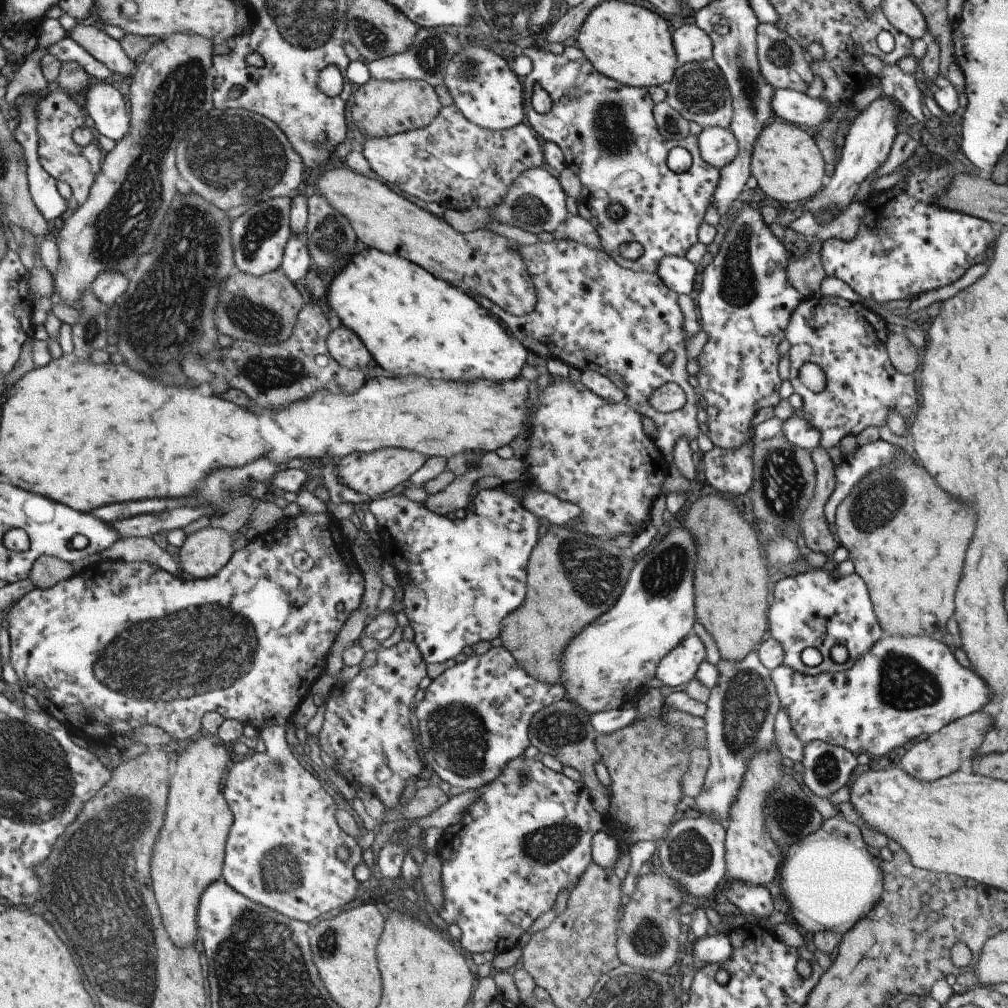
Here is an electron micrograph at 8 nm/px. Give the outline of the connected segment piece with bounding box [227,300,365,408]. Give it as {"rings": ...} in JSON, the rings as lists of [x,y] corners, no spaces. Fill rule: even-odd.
{"rings":[[[313,301],[311,304],[303,304],[299,312],[297,312],[297,317],[294,323],[293,328],[291,328],[291,334],[289,334],[289,338],[285,340],[285,342],[279,342],[278,344],[273,344],[270,346],[260,346],[259,344],[253,344],[253,342],[248,341],[237,341],[233,339],[233,344],[231,344],[230,349],[228,350],[229,356],[233,358],[233,360],[228,360],[227,362],[233,362],[233,368],[235,368],[235,372],[233,372],[233,376],[227,376],[227,384],[231,386],[231,388],[236,390],[241,390],[241,393],[247,394],[257,406],[261,406],[261,408],[275,408],[275,406],[287,406],[289,402],[297,402],[297,398],[305,398],[305,394],[313,394],[315,390],[333,390],[333,392],[337,392],[337,394],[353,394],[355,390],[359,390],[361,386],[363,386],[363,374],[361,372],[353,372],[353,370],[349,370],[349,368],[344,368],[343,366],[339,366],[337,362],[333,361],[333,358],[329,356],[329,352],[327,352],[327,348],[325,346],[325,338],[327,338],[327,334],[329,334],[329,324],[328,324],[328,313],[326,309],[320,308],[317,301]]]}

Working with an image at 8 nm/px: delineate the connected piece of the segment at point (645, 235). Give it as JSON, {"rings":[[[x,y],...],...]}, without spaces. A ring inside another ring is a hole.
{"rings":[[[531,44],[517,50],[517,53],[526,56],[531,62],[531,70],[527,76],[523,76],[521,82],[525,123],[537,138],[559,146],[564,168],[569,168],[577,176],[581,184],[581,191],[576,197],[577,215],[591,221],[593,230],[597,232],[599,249],[617,266],[635,272],[654,273],[657,270],[657,262],[665,256],[685,257],[687,250],[698,242],[697,230],[718,182],[718,169],[705,164],[699,156],[697,136],[689,134],[684,140],[665,140],[657,132],[652,114],[654,103],[646,88],[623,86],[599,74],[573,46],[565,46],[561,54],[553,55],[549,50]],[[535,84],[540,86],[551,100],[547,113],[539,114],[531,107],[530,98]],[[675,146],[681,146],[691,154],[689,170],[675,173],[667,168],[667,152]],[[609,204],[619,204],[623,208],[623,216],[616,222],[606,220],[605,208]],[[623,242],[637,242],[641,246],[642,254],[635,260],[623,258],[620,251]]]}

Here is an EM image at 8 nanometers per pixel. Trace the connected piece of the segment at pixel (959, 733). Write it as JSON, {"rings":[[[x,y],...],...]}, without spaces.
{"rings":[[[978,712],[971,714],[971,716],[965,716],[943,726],[938,732],[931,734],[927,740],[921,740],[911,748],[903,749],[896,758],[897,762],[894,763],[899,763],[904,772],[917,781],[932,782],[938,780],[956,772],[962,762],[974,757],[975,750],[983,742],[989,726],[992,726],[991,718],[985,714]]]}

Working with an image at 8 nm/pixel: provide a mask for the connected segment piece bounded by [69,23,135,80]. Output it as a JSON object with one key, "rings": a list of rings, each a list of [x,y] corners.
{"rings":[[[77,23],[69,37],[92,58],[100,61],[116,79],[127,80],[135,69],[135,64],[127,58],[119,42],[110,38],[104,30],[89,24]]]}

